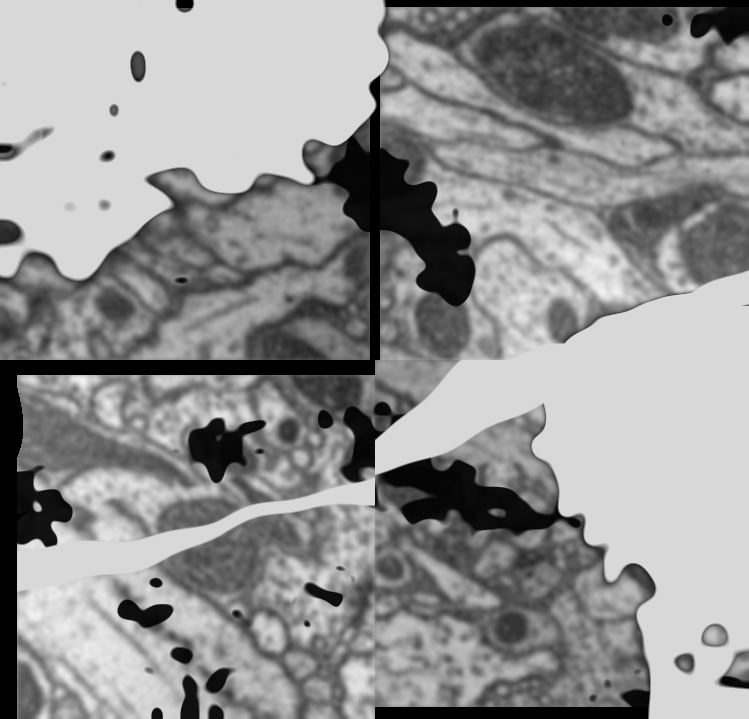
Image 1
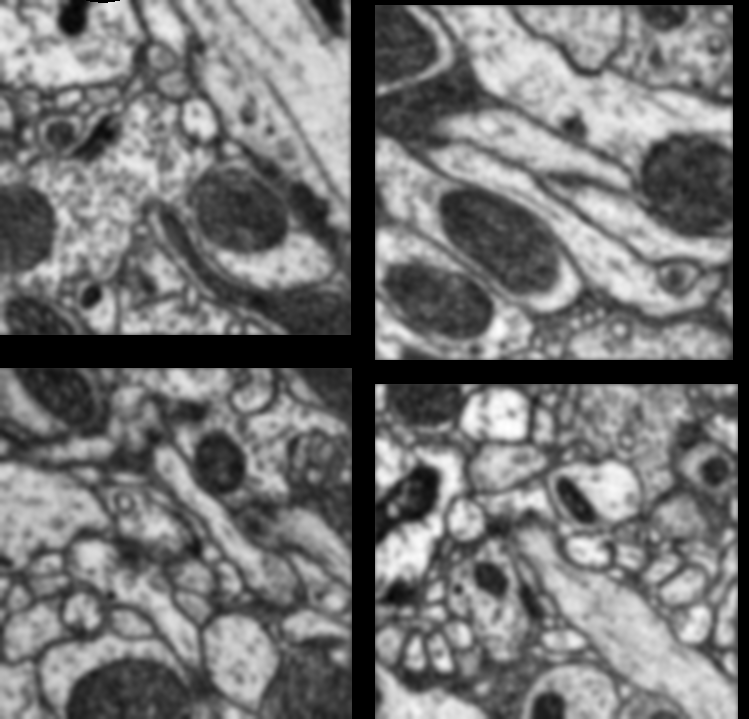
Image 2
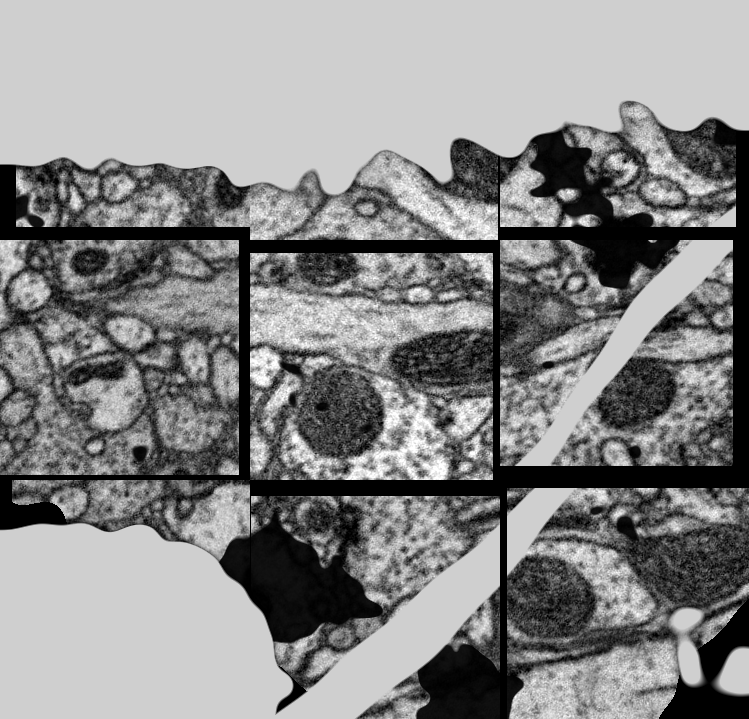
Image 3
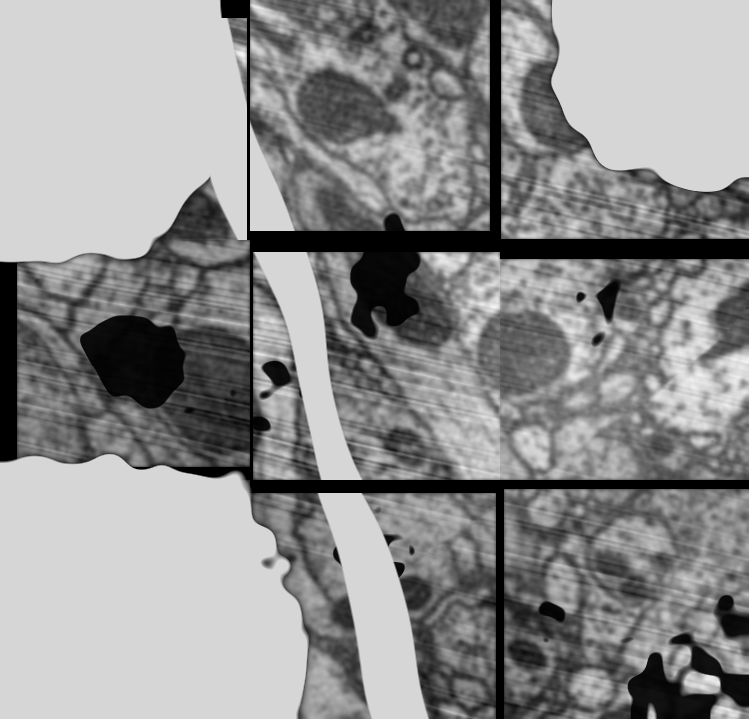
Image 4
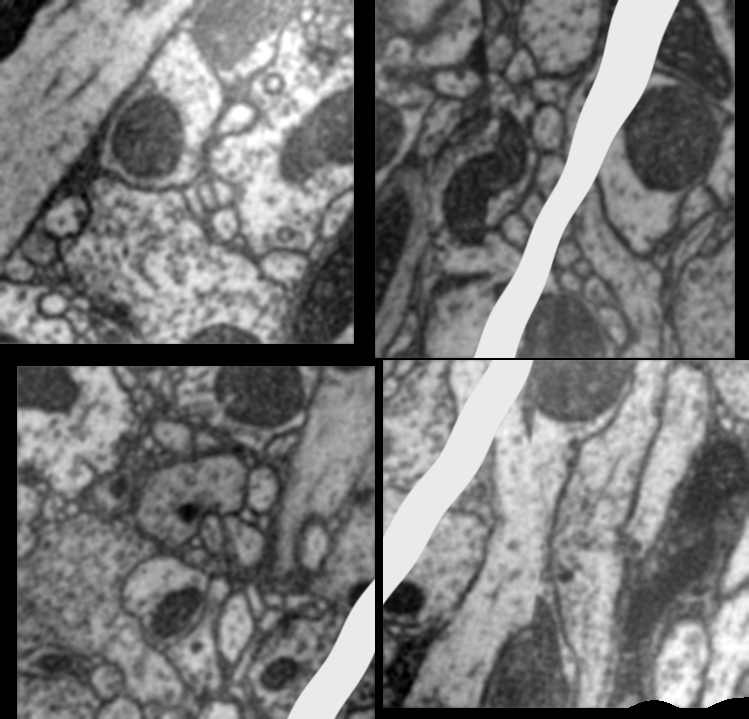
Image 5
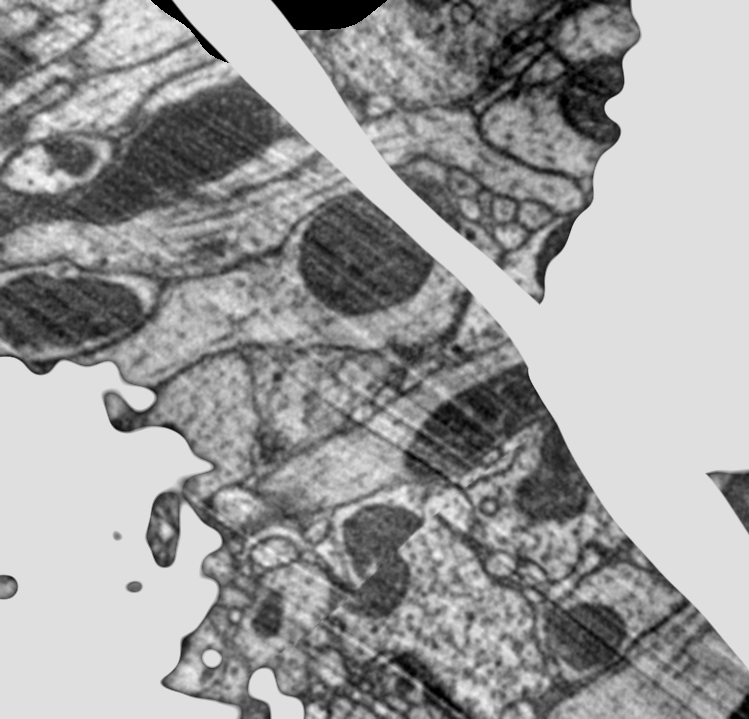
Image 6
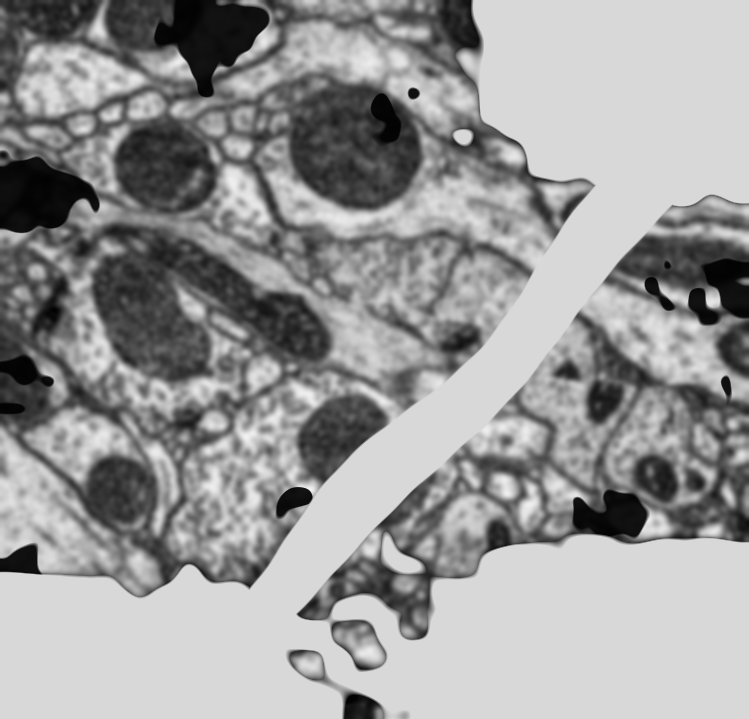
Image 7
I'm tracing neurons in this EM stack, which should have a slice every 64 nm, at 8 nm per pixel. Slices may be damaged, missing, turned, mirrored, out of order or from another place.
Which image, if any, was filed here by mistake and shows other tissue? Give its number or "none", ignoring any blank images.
none

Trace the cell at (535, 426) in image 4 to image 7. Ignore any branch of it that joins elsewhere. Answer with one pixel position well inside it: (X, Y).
(504, 485)

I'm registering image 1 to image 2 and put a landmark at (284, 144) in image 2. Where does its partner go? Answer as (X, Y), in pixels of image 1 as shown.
(179, 631)

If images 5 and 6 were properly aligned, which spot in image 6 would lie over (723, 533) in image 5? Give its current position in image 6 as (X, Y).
(173, 127)

